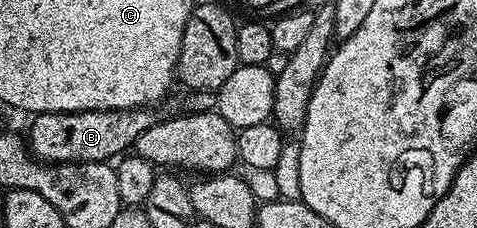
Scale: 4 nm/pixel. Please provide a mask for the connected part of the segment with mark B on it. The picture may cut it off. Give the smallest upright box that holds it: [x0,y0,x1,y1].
[25,108,157,162]

